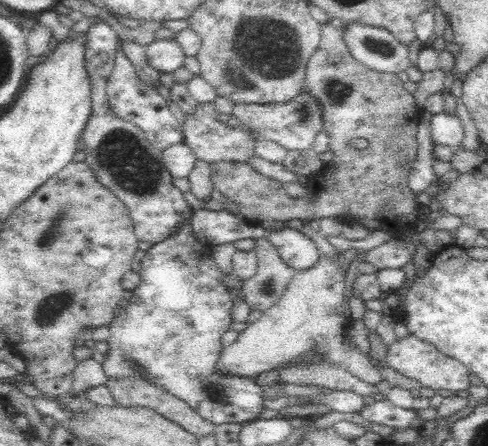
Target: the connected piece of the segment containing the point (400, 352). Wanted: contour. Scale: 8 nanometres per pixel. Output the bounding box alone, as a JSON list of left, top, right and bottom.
[386,336,470,391]

